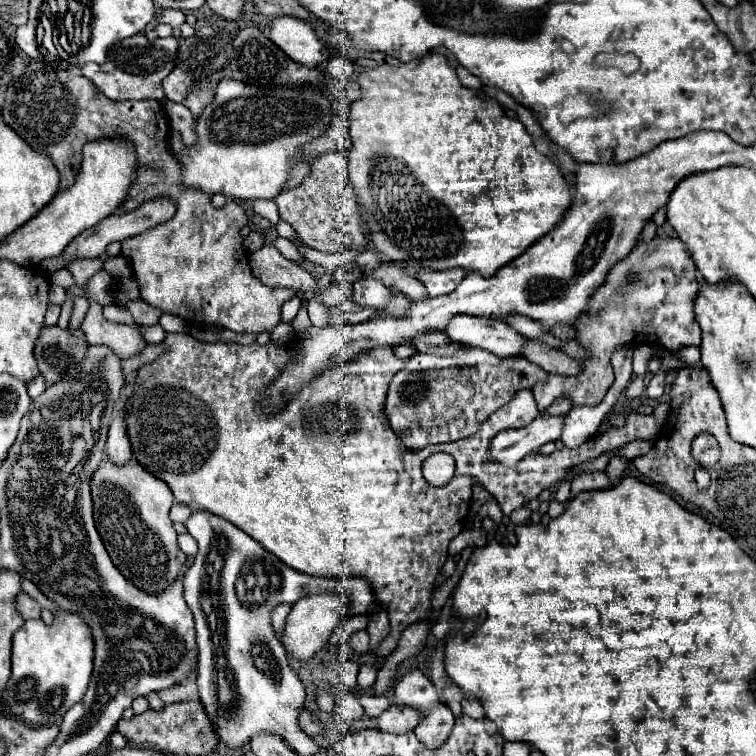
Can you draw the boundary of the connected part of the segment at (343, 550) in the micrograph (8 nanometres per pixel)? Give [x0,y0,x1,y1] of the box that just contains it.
[116,334,658,658]

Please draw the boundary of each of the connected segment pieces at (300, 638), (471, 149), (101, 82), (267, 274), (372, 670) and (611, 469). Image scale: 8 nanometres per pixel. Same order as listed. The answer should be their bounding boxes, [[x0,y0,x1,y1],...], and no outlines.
[[280,594,346,662],[350,54,574,276],[80,34,178,102],[250,244,316,292],[358,666,376,690],[606,456,630,482]]

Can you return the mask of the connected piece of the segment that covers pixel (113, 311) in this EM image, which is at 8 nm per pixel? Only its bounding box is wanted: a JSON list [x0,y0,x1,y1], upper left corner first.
[104,304,134,324]

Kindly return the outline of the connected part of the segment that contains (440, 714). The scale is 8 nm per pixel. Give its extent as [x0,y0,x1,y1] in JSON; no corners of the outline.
[394,670,454,748]

